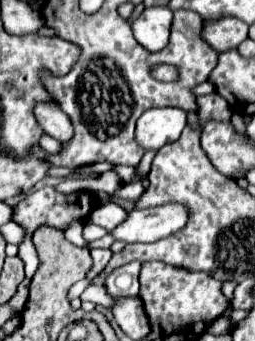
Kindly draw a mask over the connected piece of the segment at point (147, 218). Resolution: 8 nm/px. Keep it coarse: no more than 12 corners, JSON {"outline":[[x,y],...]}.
{"outline":[[181,203],[135,209],[111,235],[153,243],[181,231],[189,209]]}

